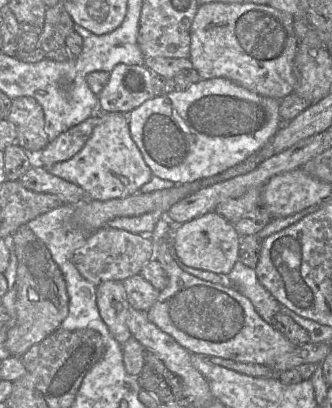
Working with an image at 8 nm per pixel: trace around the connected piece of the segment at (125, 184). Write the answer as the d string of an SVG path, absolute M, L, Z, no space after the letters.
M100 113L99 123L83 148L72 158L48 168L55 176L81 187L86 200L107 201L139 192L153 174L130 135L128 114Z

